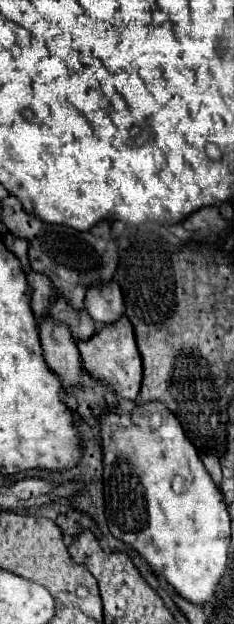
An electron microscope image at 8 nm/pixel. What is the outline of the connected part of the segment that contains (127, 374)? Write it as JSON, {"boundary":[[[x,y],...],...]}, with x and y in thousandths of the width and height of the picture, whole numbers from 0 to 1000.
{"boundary":[[[534,505],[500,511],[491,518],[440,521],[415,534],[397,534],[372,546],[338,546],[338,566],[355,588],[415,607],[440,607],[474,614],[491,630],[526,639],[577,639],[603,623],[603,607],[611,607],[611,588],[603,588],[603,566],[577,550],[568,537],[568,521]]]}

